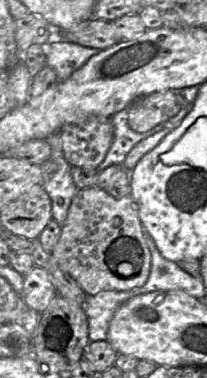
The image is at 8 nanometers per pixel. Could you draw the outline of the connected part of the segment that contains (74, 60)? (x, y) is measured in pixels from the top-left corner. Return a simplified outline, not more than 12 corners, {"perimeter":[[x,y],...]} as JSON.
{"perimeter":[[60,31],[44,45],[58,82],[102,50],[65,41]]}

